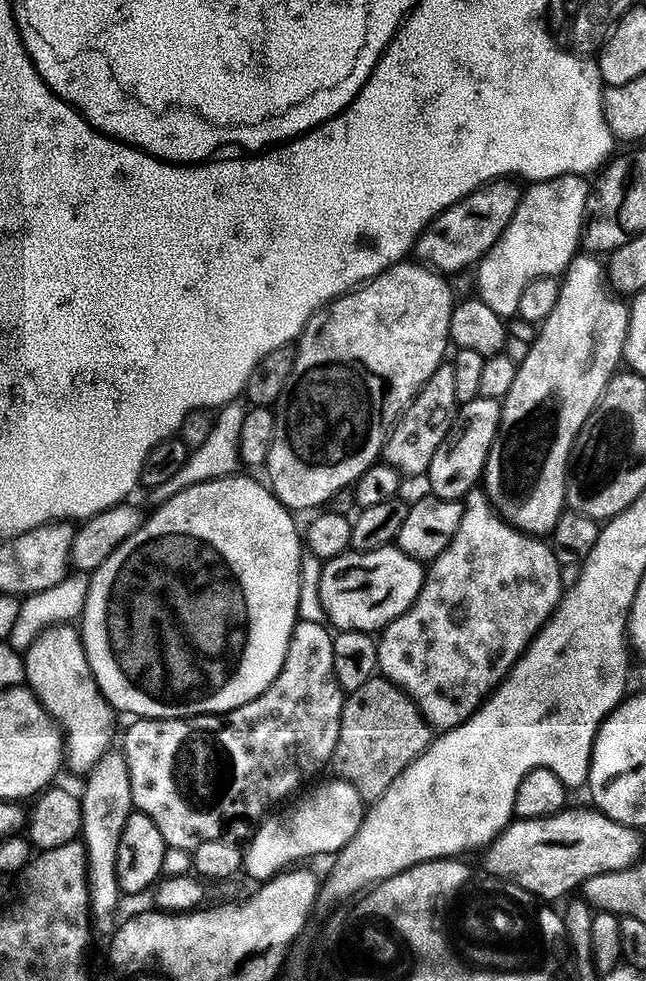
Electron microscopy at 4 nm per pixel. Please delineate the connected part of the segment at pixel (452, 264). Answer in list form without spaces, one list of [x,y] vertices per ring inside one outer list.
[[[489,185],[444,212],[417,240],[414,249],[417,259],[448,276],[473,269],[499,242],[515,216],[518,191],[510,185]]]

